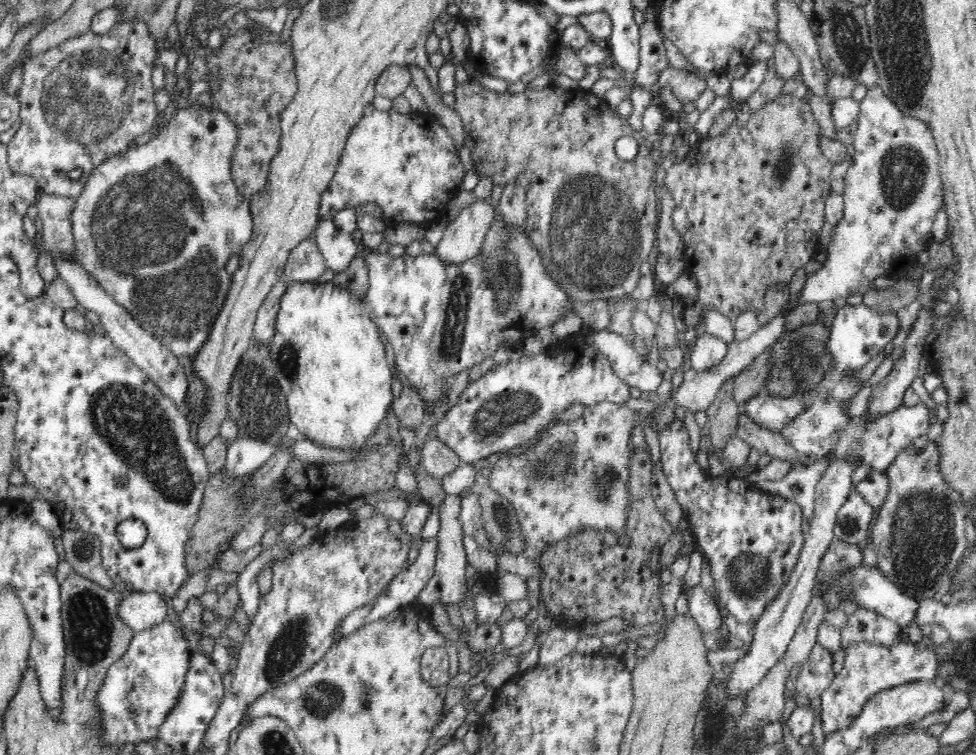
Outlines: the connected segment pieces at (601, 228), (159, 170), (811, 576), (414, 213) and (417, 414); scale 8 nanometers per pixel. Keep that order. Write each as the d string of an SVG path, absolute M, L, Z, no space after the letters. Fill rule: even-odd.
M469 80L466 85L456 84L455 90L455 105L453 109L463 122L465 130L465 142L468 144L471 157L473 160L473 169L480 176L488 176L492 180L493 185L500 184L504 187L508 182L516 182L524 189L524 194L527 197L526 212L528 213L527 226L525 234L536 245L536 250L539 250L540 259L546 273L558 284L572 301L595 302L598 299L610 299L629 296L638 286L641 275L641 263L644 263L649 257L649 251L656 244L656 228L659 220L659 197L655 193L655 183L653 175L655 173L656 164L650 154L650 148L645 142L645 133L643 131L635 131L630 125L616 115L614 108L608 105L604 99L598 98L592 92L587 92L581 88L560 90L560 96L564 96L564 100L572 100L572 104L568 104L572 108L572 112L568 110L568 116L574 116L574 124L507 124L507 107L505 103L505 94L496 94L490 89L484 89L476 80ZM622 136L632 136L638 142L637 155L631 161L623 161L619 159L614 152L614 143Z
M208 106L199 108L187 107L178 109L173 116L149 142L145 145L135 145L129 147L123 153L114 155L109 159L103 160L90 173L88 182L84 184L82 192L75 197L75 203L71 210L70 220L73 230L76 256L79 263L88 274L92 274L99 286L115 300L119 306L128 311L134 321L141 328L150 332L164 346L167 346L176 356L195 356L201 350L204 341L208 341L210 330L214 326L214 320L220 316L219 312L226 298L228 290L232 284L232 276L224 269L228 259L232 256L240 255L245 242L251 238L253 220L244 196L236 186L230 170L232 168L231 158L234 154L238 142L238 129L236 123L222 111L210 109Z
M848 457L832 461L815 486L813 515L805 526L804 546L802 546L797 563L794 565L783 588L780 589L776 598L771 601L755 623L753 641L748 647L747 655L732 664L731 673L727 679L728 686L724 688L728 697L737 697L742 693L748 694L786 652L788 644L790 644L796 629L800 626L804 612L806 612L807 606L811 602L812 590L816 585L816 572L822 564L822 558L824 558L826 550L830 549L836 538L834 533L836 512L848 500L850 490L854 489L852 485L854 470L861 471L860 468L856 468L856 461L852 461Z
M370 108L352 127L340 155L336 172L322 193L318 207L318 223L324 218L333 218L336 212L346 207L356 209L360 204L372 202L380 206L388 225L400 222L430 222L446 217L446 205L462 189L466 171L460 163L459 151L454 139L437 117L432 114L397 113L392 109L380 111Z
M404 385L401 394L396 396L391 406L403 429L413 428L416 430L424 422L424 401L414 387Z

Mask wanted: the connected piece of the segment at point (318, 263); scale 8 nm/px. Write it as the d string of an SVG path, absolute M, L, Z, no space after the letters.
M313 237L304 239L290 250L284 277L290 282L318 282L327 269L322 254Z

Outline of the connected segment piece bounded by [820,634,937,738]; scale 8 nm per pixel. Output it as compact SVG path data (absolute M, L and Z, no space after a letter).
M906 634L898 636L890 646L880 642L856 642L844 646L843 650L846 653L844 666L820 696L821 723L826 738L848 728L872 695L906 683L928 682L936 677L937 653L934 648L928 642L912 643Z

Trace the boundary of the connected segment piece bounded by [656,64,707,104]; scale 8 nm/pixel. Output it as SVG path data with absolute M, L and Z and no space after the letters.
M670 64L658 76L656 86L669 86L670 90L680 99L682 104L695 101L704 90L706 90L706 81L685 71L678 71Z

